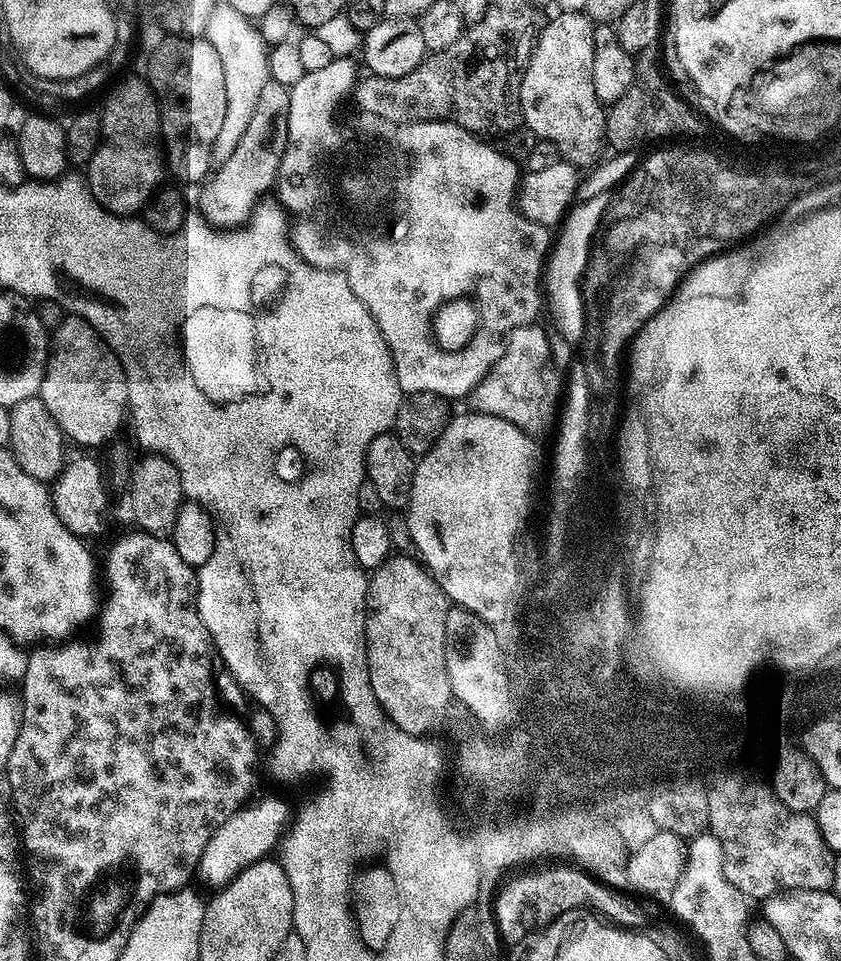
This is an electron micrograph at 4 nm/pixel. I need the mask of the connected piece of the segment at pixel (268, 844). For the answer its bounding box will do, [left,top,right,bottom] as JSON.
[198,796,290,890]

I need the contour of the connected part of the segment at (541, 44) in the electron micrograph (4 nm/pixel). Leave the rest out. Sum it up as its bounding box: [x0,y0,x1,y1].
[520,12,606,169]

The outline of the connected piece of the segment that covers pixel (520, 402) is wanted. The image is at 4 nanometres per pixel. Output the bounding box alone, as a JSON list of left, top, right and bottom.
[470,324,562,438]

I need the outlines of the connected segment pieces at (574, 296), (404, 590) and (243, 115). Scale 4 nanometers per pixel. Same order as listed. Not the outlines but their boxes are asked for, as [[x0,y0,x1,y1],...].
[[542,192,612,344],[364,554,451,738],[203,2,270,166]]

